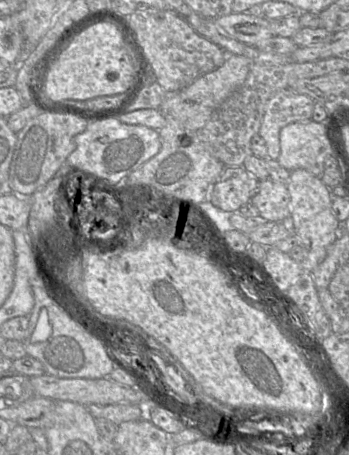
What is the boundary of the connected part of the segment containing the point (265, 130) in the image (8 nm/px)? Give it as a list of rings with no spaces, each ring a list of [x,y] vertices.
[[[287,88],[277,91],[268,100],[258,134],[266,143],[269,158],[277,160],[280,155],[281,129],[293,122],[309,121],[314,104],[309,96]]]

